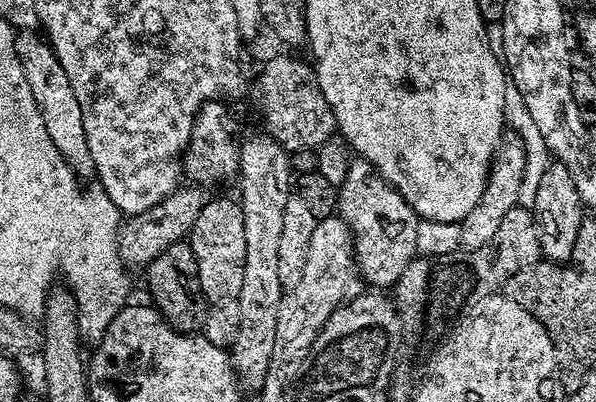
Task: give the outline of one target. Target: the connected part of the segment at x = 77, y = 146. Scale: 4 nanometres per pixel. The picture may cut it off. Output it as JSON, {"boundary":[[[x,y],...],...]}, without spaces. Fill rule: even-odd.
{"boundary":[[[22,30],[16,36],[16,51],[26,84],[30,84],[30,92],[34,92],[34,100],[42,112],[46,132],[50,132],[50,140],[54,140],[54,148],[62,152],[77,176],[84,180],[88,177],[91,179],[94,171],[92,157],[86,148],[86,128],[82,128],[82,104],[78,104],[78,99],[74,97],[74,88],[70,88],[70,80],[62,64],[58,64],[58,56],[52,51],[52,45],[39,33]]]}

